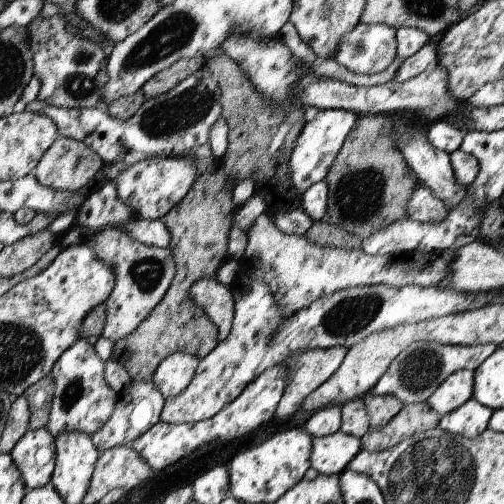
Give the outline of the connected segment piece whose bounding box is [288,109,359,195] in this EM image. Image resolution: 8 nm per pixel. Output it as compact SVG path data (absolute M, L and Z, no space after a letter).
M324 109L319 110L314 119L304 125L293 144L292 156L288 158L288 170L298 194L303 195L313 184L329 175L344 141L354 124L357 124L358 117L350 110Z

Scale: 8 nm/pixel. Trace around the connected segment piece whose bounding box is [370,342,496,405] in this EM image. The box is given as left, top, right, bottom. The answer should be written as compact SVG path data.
M412 342L404 348L388 370L382 374L378 384L370 390L374 396L395 396L403 405L427 403L434 390L454 372L468 369L475 371L496 350L496 344L478 346L438 344L438 342Z

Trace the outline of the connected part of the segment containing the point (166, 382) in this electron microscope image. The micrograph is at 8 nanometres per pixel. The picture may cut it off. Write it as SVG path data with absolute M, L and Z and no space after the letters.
M176 352L176 354L168 356L154 372L154 386L162 393L165 400L176 398L194 380L200 363L201 360L197 356Z

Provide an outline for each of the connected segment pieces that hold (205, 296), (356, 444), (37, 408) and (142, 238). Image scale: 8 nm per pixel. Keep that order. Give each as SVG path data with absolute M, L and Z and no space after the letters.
M202 278L190 288L190 298L218 328L219 343L226 340L232 330L234 314L234 297L229 287L220 284L215 278Z
M341 430L330 436L314 438L314 470L318 470L320 475L340 475L361 450L362 440Z
M51 375L34 383L23 396L29 400L32 407L32 418L29 420L29 430L38 430L47 428L49 421L49 409L51 408L51 399L54 396L56 384Z
M136 219L132 224L120 225L134 240L158 248L166 248L172 242L172 234L164 220Z

